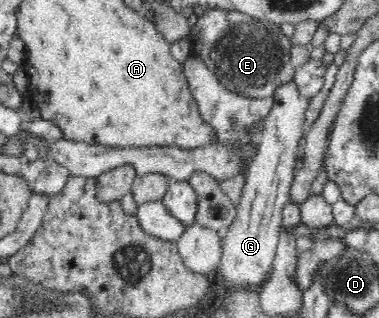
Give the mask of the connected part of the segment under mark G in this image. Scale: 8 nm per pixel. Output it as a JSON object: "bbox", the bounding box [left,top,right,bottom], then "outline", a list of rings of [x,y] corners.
{"bbox":[218,80,309,289],"outline":[[[294,80],[285,82],[273,94],[273,106],[265,116],[265,123],[257,139],[257,152],[248,164],[249,174],[246,177],[239,204],[236,206],[235,221],[221,235],[221,262],[218,271],[227,287],[237,289],[259,289],[269,279],[273,267],[279,238],[283,225],[283,207],[290,200],[290,188],[294,181],[294,166],[297,159],[299,140],[303,138],[303,121],[309,99],[297,90]]]}

